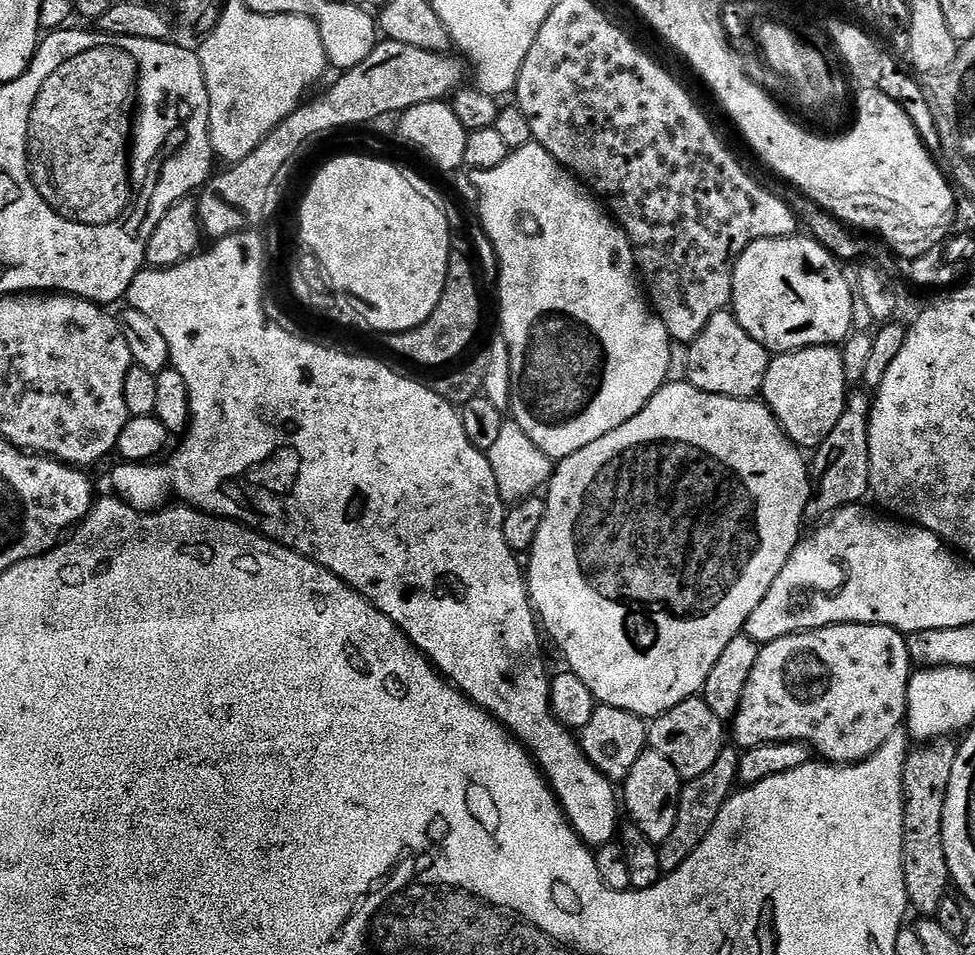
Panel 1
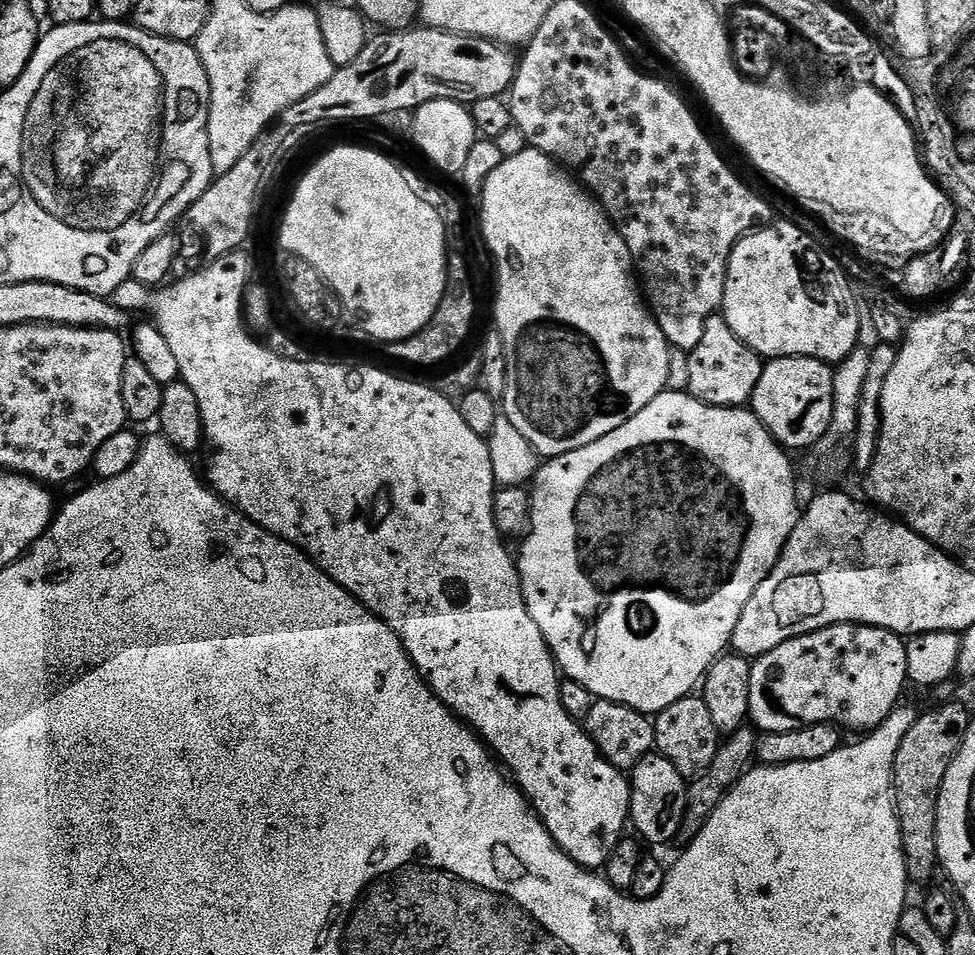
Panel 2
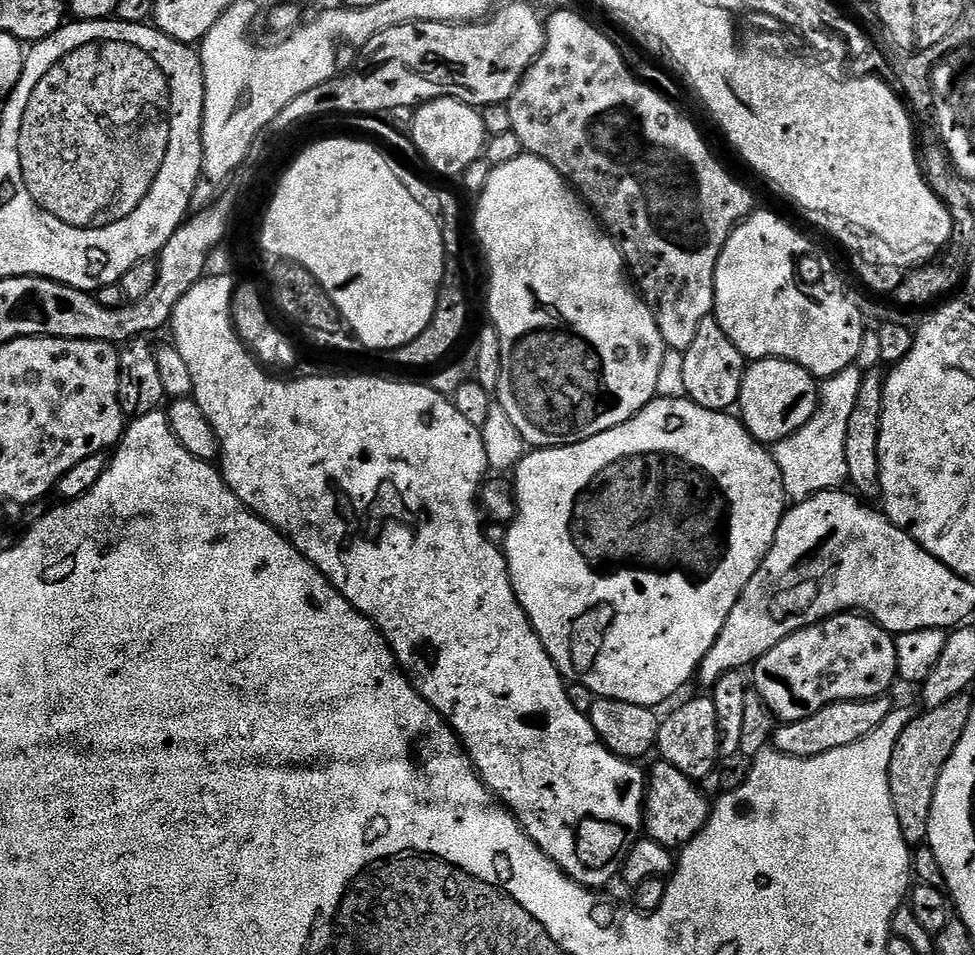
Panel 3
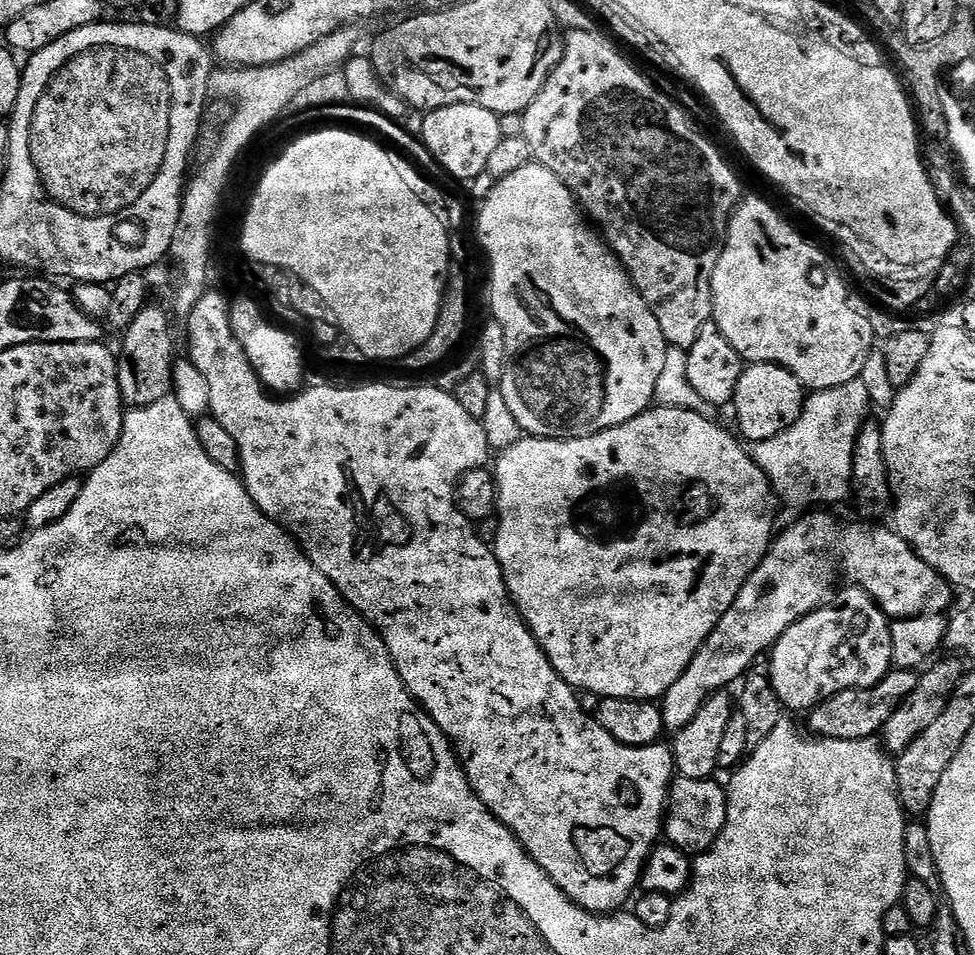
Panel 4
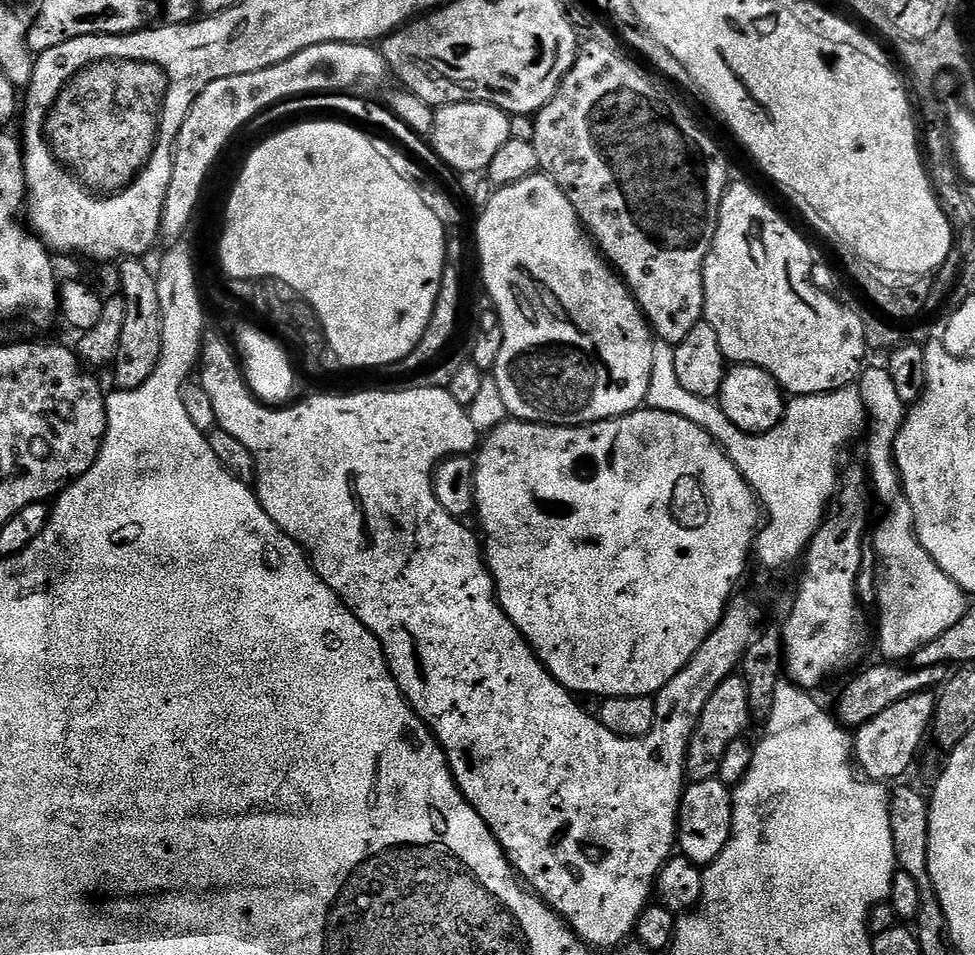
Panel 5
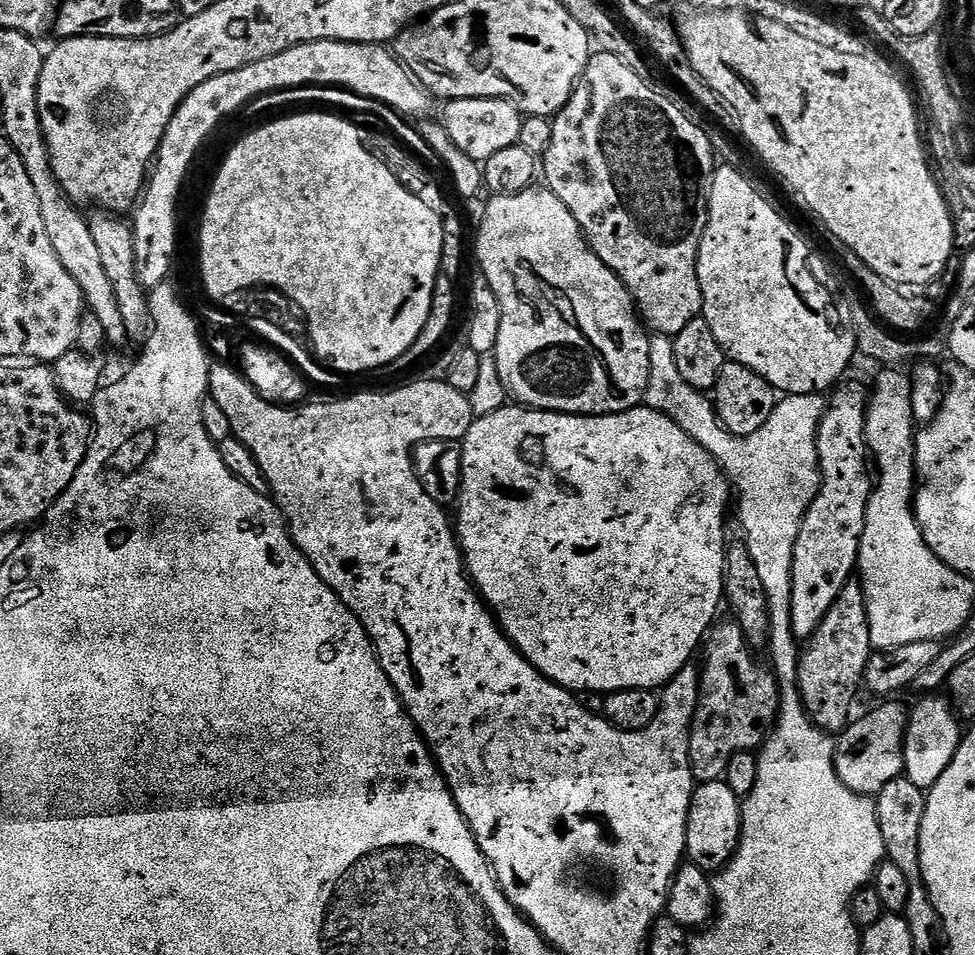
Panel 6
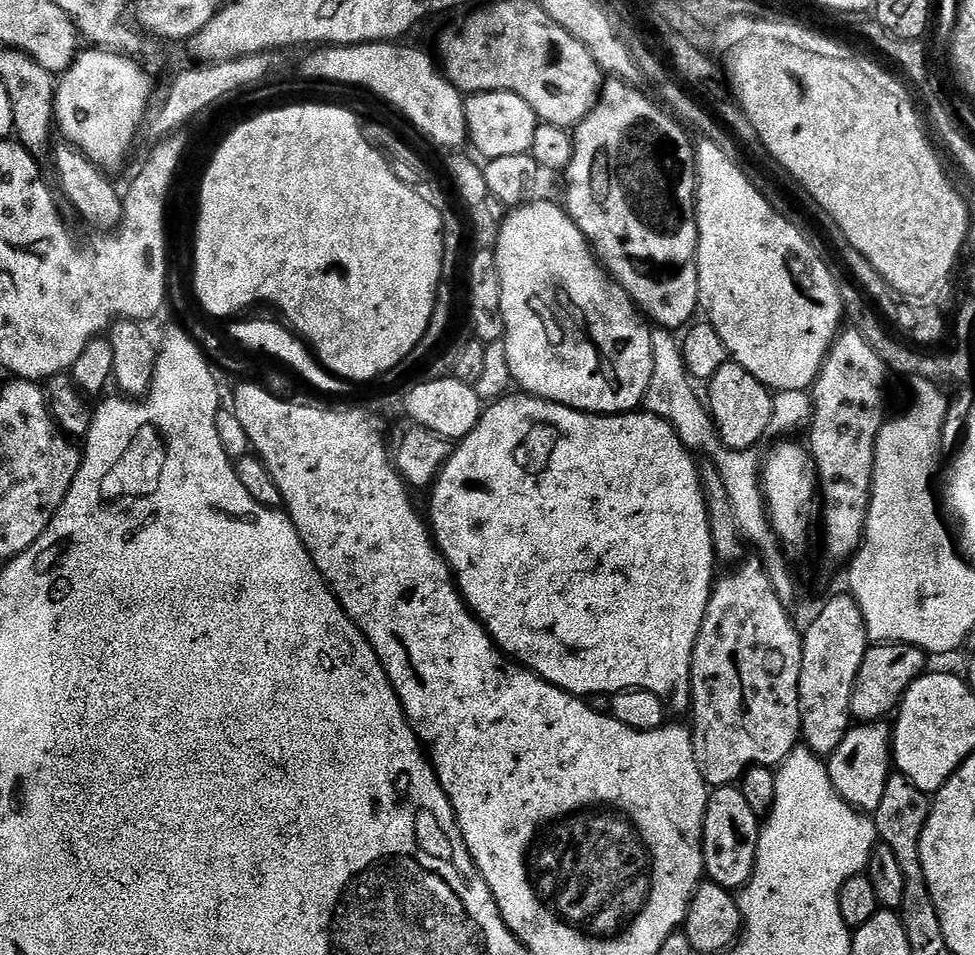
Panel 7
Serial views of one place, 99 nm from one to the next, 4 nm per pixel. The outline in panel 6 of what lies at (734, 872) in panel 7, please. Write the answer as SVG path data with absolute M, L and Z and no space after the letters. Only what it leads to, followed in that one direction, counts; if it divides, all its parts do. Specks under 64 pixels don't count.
M724 780L700 784L693 791L688 815L687 859L709 874L715 874L726 867L740 845L740 834L744 830L743 814L741 797L736 796Z

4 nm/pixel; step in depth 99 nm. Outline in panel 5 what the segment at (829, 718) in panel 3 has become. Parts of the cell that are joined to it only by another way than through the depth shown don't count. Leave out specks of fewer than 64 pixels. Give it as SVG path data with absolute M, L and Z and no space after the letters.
M879 662L880 664L876 664L873 668L868 668L865 670L861 676L856 677L844 690L844 693L840 696L840 716L838 712L838 720L843 727L849 730L855 730L857 728L862 727L866 722L870 722L870 718L878 718L878 714L882 714L882 710L887 710L889 706L894 706L894 702L902 702L902 698L910 698L914 694L918 694L919 692L932 692L933 690L939 689L943 686L947 680L952 676L953 669L948 666L930 666L929 668L916 669L914 667L901 666L896 662Z

